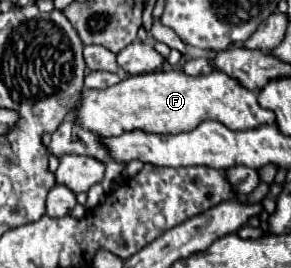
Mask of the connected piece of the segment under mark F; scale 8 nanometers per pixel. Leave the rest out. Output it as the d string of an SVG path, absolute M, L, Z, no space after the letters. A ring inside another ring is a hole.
M169 70L127 76L105 90L87 90L81 98L77 124L95 134L117 136L133 128L155 134L177 134L193 130L205 120L219 120L231 130L243 130L259 128L259 124L273 124L275 114L259 104L253 90L243 88L225 72L213 70L207 76L187 76L183 70Z

